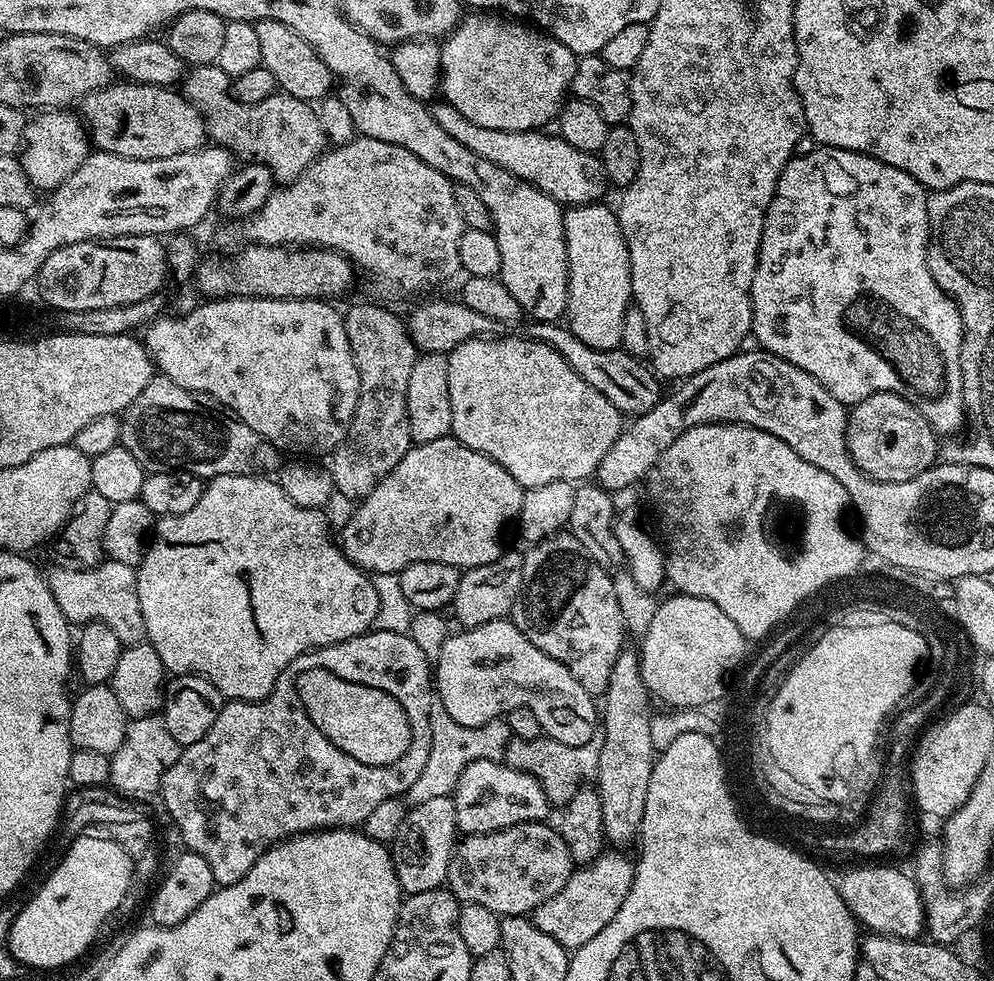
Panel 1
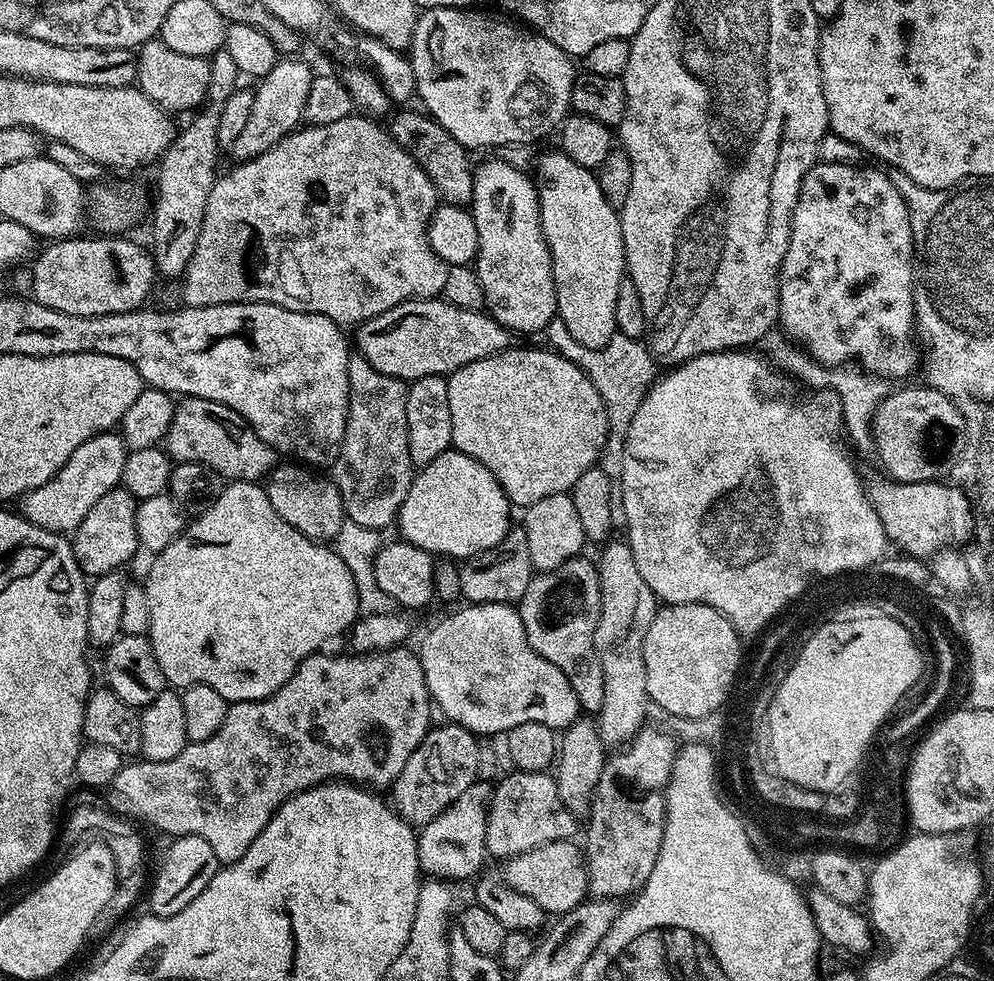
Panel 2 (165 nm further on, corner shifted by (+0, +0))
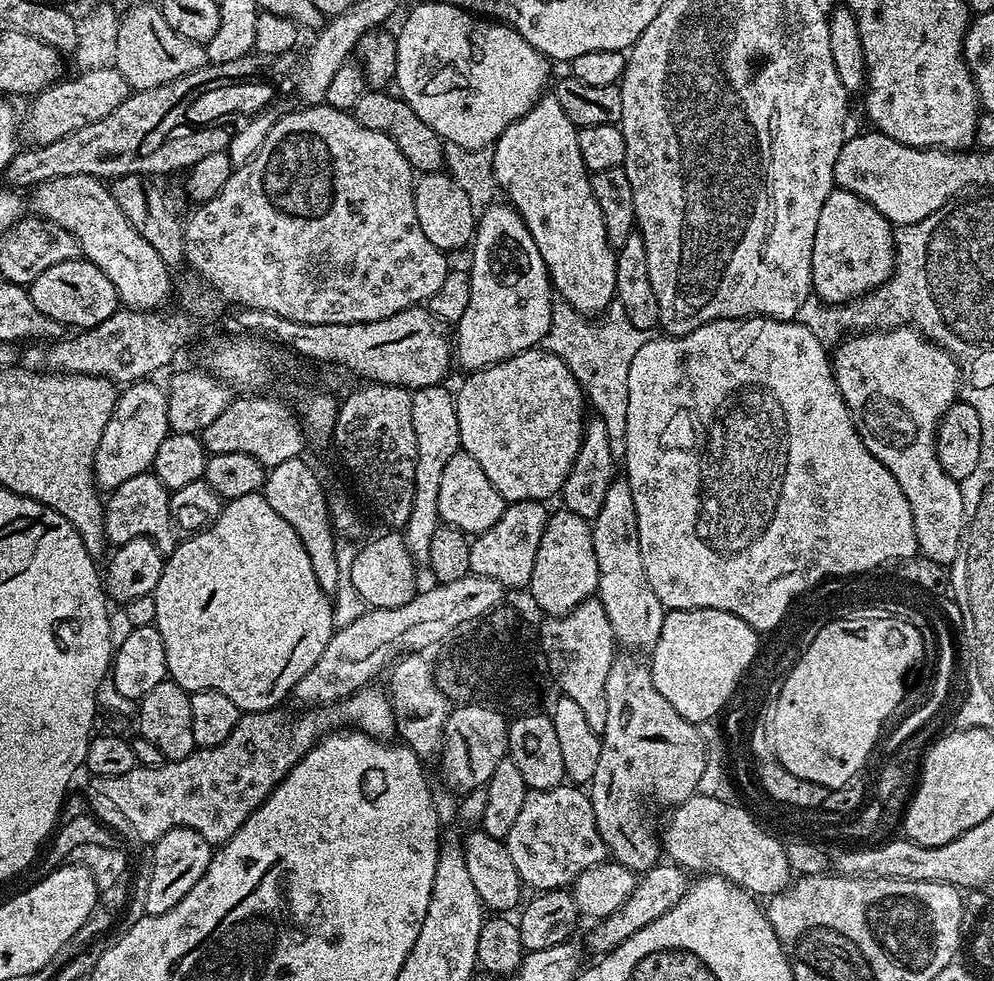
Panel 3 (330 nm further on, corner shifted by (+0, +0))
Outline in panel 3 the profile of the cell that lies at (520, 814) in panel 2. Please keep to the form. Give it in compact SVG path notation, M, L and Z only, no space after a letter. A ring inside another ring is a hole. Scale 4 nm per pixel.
M565 782L550 790L529 791L526 802L522 802L522 810L514 826L510 826L510 834L506 838L510 859L518 870L521 881L532 890L560 890L571 885L582 873L597 868L609 859L607 844L602 842L602 834L598 834L598 822L594 818L592 797L583 787L573 786Z

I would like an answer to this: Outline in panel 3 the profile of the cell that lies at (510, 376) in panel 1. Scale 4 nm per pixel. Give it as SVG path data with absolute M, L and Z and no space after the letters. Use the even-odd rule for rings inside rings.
M534 347L522 354L518 354L514 358L506 358L502 362L492 364L489 368L480 368L476 372L465 375L465 377L464 385L461 386L460 392L458 388L455 393L461 449L468 452L470 458L474 458L474 462L478 462L478 466L482 466L482 474L486 474L486 478L490 478L490 486L494 486L494 490L498 490L498 494L502 494L505 502L513 500L551 501L551 496L555 492L557 495L563 489L566 478L574 466L574 458L580 449L586 423L586 415L584 416L584 408L586 410L585 392L580 383L575 380L574 374L568 369L566 362L562 358L556 357L550 350L541 350L539 347Z

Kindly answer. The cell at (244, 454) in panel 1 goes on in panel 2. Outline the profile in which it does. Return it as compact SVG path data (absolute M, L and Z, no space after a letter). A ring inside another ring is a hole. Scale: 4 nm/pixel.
M197 396L183 397L176 404L168 432L162 441L173 461L193 466L200 464L205 470L217 472L228 482L246 480L260 482L271 473L278 463L274 451L237 412L213 400Z

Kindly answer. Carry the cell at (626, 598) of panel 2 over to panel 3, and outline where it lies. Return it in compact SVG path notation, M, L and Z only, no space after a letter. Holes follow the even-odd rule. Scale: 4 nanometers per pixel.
M626 478L613 479L610 490L606 490L606 499L602 501L602 510L598 510L595 520L591 521L594 554L598 558L598 586L596 596L610 618L617 645L624 650L650 650L662 634L662 622L666 615L663 602L654 594L642 566L642 546L638 546L638 514L634 514L634 494L630 494L630 482Z

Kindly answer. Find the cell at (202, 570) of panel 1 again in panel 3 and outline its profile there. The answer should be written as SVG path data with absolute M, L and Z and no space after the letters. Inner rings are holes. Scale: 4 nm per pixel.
M251 492L246 494L246 498L238 498L237 500L230 500L225 503L220 516L211 524L209 528L204 531L189 535L187 538L181 539L177 543L176 549L172 556L167 557L164 562L164 569L162 570L162 578L158 578L158 586L155 590L156 598L156 629L158 634L162 634L162 646L166 646L166 666L168 667L168 676L175 684L182 686L189 694L194 692L217 692L218 694L226 694L226 698L230 698L230 702L234 702L234 706L238 706L241 713L246 712L271 712L285 699L286 701L292 695L292 688L300 679L302 674L306 674L306 670L310 670L310 666L314 666L314 662L318 662L318 658L322 658L322 650L326 650L326 642L330 642L332 633L334 631L334 623L332 624L332 604L329 593L322 590L322 586L318 586L318 578L314 574L314 566L310 566L310 554L306 554L304 543L298 538L298 534L294 534L294 526L290 526L290 522L286 522L286 518L282 518L282 514L274 514L274 510L270 507L270 502L264 500L260 492Z

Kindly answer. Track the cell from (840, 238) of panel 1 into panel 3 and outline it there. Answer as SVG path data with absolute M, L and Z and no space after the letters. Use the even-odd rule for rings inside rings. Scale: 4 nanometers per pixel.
M836 188L822 202L822 214L818 214L818 230L814 230L814 250L810 258L812 290L827 304L846 304L849 300L871 294L880 284L888 281L888 275L896 264L896 237L894 226L870 202L850 194L844 188Z

